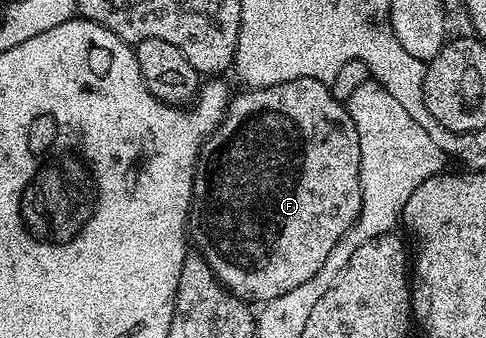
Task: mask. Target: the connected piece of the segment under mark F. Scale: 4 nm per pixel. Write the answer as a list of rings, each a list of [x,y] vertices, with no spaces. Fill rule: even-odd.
[[[302,77],[294,81],[286,81],[282,85],[254,87],[241,90],[241,95],[233,94],[228,100],[228,111],[224,120],[216,127],[196,161],[196,176],[192,178],[192,210],[190,212],[190,243],[193,248],[208,262],[210,269],[218,277],[218,281],[229,293],[252,305],[269,303],[274,297],[282,297],[282,293],[290,293],[290,289],[298,289],[302,281],[310,281],[318,269],[322,269],[326,257],[330,257],[330,249],[338,245],[338,241],[354,225],[360,212],[362,193],[360,192],[360,146],[358,145],[358,129],[354,129],[354,121],[350,117],[347,106],[332,96],[329,84],[318,81],[314,77]]]

